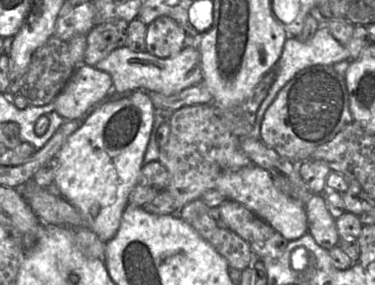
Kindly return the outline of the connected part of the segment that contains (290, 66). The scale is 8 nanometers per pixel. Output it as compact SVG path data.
M320 27L315 33L314 37L309 42L300 42L296 36L289 36L284 44L282 54L274 67L276 78L270 87L267 96L261 103L257 116L255 119L255 124L252 132L249 136L253 139L260 139L260 126L264 118L264 114L271 104L276 99L279 92L286 86L286 84L292 80L299 72L305 68L314 65L329 65L333 66L337 62L343 60L350 60L351 56L348 50L341 45L337 39L331 34L327 27Z

